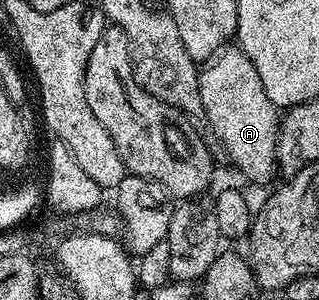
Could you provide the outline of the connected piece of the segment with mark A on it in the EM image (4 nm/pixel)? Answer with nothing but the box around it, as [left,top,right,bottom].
[199,49,281,183]

